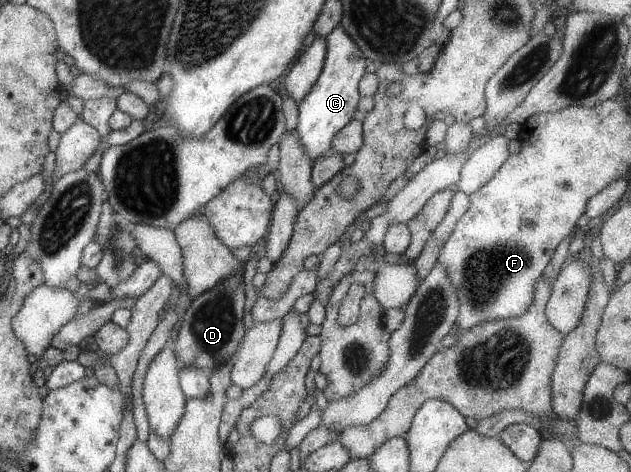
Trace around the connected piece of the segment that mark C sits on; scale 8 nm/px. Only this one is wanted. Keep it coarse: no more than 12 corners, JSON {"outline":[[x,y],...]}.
{"outline":[[340,25],[297,104],[293,130],[312,161],[357,116],[363,57]]}

